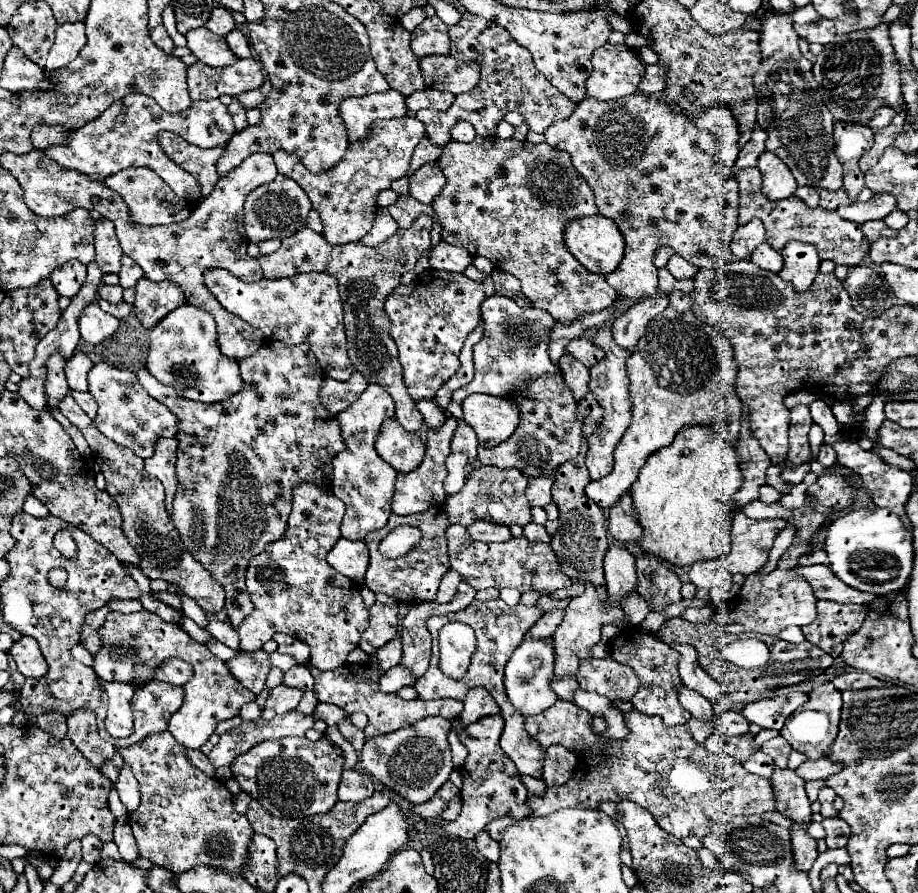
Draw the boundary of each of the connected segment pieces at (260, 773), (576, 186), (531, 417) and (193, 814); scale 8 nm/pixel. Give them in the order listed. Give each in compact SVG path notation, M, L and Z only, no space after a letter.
M325 735L315 743L305 737L285 737L259 743L245 755L239 755L231 763L231 771L241 789L257 799L271 815L309 817L327 813L337 803L343 763L345 757L335 753L333 741Z
M475 137L471 143L449 141L439 167L443 169L447 185L431 207L441 221L441 239L445 243L461 245L473 257L483 255L497 269L515 275L531 305L549 311L561 323L571 323L585 311L601 311L617 299L617 291L609 287L605 277L589 273L581 263L577 263L565 245L565 227L569 221L599 213L593 189L577 173L565 151L551 149L547 143L533 145L517 139Z
M561 374L541 375L533 383L521 387L511 395L521 409L521 423L515 433L497 447L479 447L479 461L499 469L515 467L525 477L549 475L553 479L561 463L577 457L583 439L583 419L577 417L577 401Z
M169 731L147 735L141 743L119 753L139 781L141 805L129 815L129 825L141 857L177 875L203 863L241 873L253 829L247 817L235 811L233 795L225 783L191 765L185 757L185 747Z

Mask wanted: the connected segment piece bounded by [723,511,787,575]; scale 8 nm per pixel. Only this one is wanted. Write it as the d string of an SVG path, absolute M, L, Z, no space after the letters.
M741 511L733 515L731 551L723 557L729 573L751 575L759 571L773 547L775 535L785 529L785 519L749 519Z

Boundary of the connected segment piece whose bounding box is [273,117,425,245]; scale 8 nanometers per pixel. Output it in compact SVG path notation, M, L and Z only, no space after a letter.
M401 117L391 121L379 121L373 125L373 135L363 143L351 143L345 151L345 157L325 173L309 173L303 163L285 151L273 153L277 171L285 177L297 181L303 191L309 195L313 207L323 219L323 235L333 245L343 245L351 241L361 241L371 229L377 205L375 195L383 189L389 189L391 183L399 177L405 177L409 171L411 155L415 145L425 137L425 127L417 117Z

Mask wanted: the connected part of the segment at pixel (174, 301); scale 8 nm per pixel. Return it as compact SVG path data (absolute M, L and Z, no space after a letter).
M141 277L137 281L133 309L139 317L139 321L147 329L157 325L167 313L171 313L175 307L179 307L183 303L185 303L185 295L183 295L181 287L177 287L175 283L169 283L169 281L155 283L145 277Z

